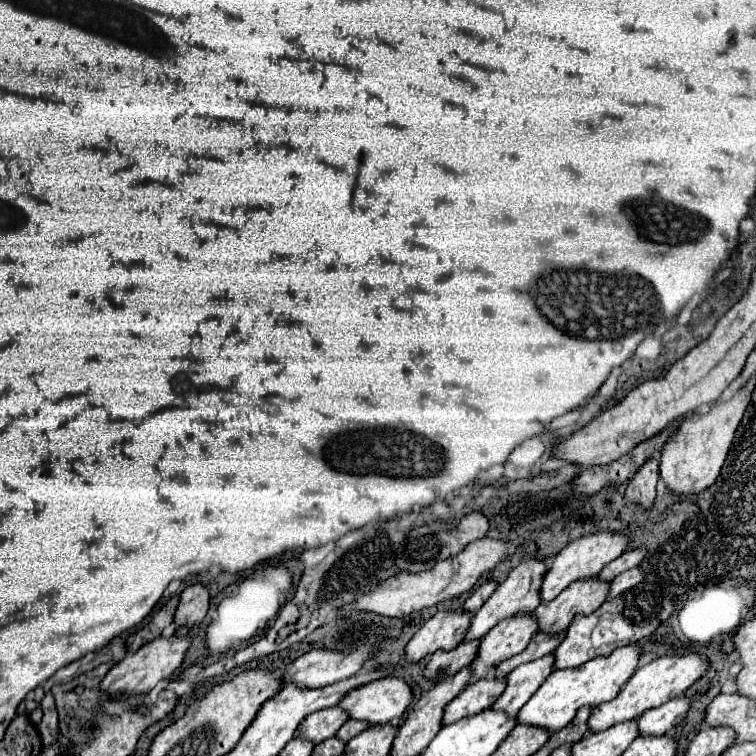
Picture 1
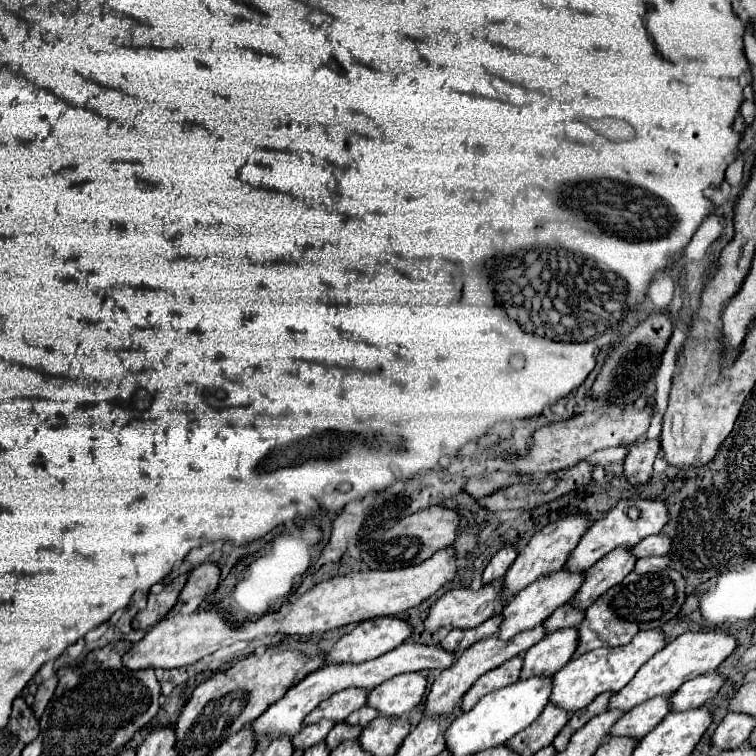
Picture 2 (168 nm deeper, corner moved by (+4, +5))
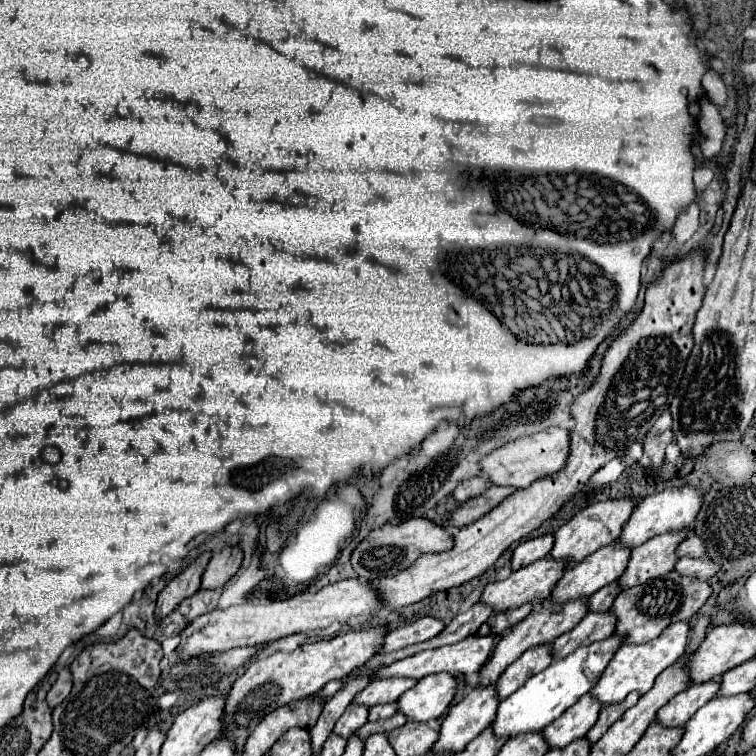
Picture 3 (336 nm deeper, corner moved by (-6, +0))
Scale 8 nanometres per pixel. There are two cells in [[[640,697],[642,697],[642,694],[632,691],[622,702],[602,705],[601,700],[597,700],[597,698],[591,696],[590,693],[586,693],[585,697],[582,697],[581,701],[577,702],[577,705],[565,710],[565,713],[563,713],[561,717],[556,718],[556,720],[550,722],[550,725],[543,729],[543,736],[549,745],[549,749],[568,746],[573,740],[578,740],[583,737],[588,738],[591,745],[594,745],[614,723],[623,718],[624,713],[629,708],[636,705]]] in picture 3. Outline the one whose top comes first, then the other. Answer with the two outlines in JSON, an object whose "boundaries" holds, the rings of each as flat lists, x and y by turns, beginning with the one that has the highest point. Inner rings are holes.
{"boundaries":[[[636,691,630,692,622,702,617,704,608,704,603,705,602,711,598,716,598,720,590,731,587,732,586,738,591,742,591,745,594,745,595,742,598,742,602,736,607,732,607,730,612,727,612,725,618,720,623,718,624,713,632,706,635,706,638,702,638,699,642,697,642,694]],[[586,693,577,705,565,710,561,717,543,729,543,736,549,749,568,746,573,740,586,737,590,728,596,724,602,708,601,700]]]}

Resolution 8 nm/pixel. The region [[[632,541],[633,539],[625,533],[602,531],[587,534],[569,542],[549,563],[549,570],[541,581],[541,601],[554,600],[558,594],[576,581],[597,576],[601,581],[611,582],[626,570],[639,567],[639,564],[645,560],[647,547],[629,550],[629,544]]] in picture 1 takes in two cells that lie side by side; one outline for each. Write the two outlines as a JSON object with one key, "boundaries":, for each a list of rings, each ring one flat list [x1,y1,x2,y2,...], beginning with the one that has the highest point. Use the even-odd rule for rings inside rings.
{"boundaries":[[[602,531,587,534,569,542,549,563,549,570,547,570,541,581,541,601,549,602,554,600,558,597,558,594,561,594,572,583,597,576,606,564,629,550,629,544,632,541,633,539,625,533]],[[640,547,633,550,628,550,614,561,609,562,602,568,601,572,597,574,597,577,601,581,613,581,616,576,623,574,626,570,639,567,639,564,645,560,647,555,647,547]]]}

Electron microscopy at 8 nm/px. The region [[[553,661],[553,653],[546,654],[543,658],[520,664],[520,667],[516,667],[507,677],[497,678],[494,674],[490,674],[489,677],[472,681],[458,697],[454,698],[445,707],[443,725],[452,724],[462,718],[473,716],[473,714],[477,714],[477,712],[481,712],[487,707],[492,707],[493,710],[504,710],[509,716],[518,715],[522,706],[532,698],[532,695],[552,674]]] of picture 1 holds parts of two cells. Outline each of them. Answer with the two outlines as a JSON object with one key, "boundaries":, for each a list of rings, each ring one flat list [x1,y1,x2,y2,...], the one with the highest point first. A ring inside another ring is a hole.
{"boundaries":[[[553,653,532,662,520,664,507,676,507,686,493,702,493,710,504,710,509,716,518,715,522,706,539,690,553,671]],[[494,674,472,681,445,707,443,725,452,724,493,706,506,686,507,677,497,678]]]}

